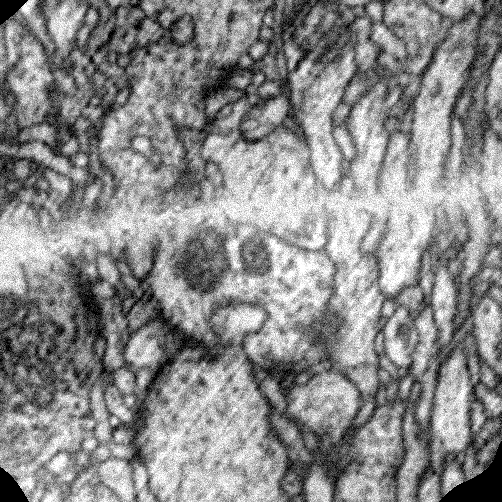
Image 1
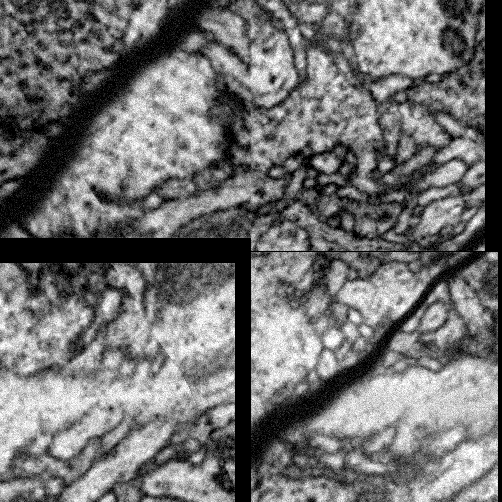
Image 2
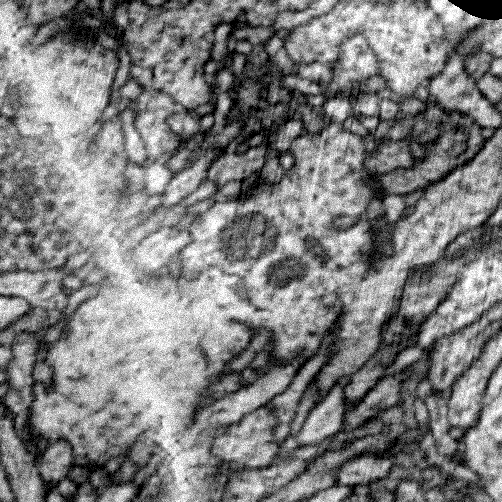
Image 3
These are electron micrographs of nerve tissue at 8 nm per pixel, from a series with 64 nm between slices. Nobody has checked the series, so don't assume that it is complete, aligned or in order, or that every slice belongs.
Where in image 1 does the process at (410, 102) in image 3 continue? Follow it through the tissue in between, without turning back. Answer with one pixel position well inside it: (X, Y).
(256, 50)

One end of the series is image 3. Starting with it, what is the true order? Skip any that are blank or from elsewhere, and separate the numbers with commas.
3, 2, 1

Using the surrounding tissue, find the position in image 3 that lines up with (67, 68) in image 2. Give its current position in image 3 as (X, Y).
(76, 235)

